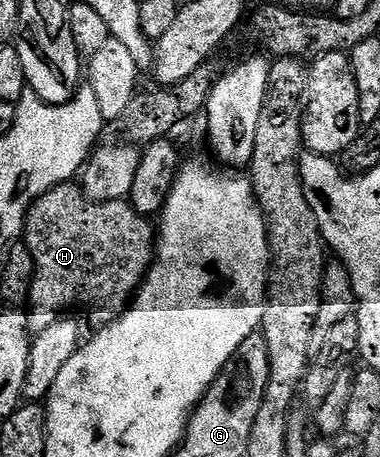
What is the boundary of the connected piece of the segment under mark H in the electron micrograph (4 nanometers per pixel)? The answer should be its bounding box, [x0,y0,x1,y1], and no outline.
[22,182,154,328]

